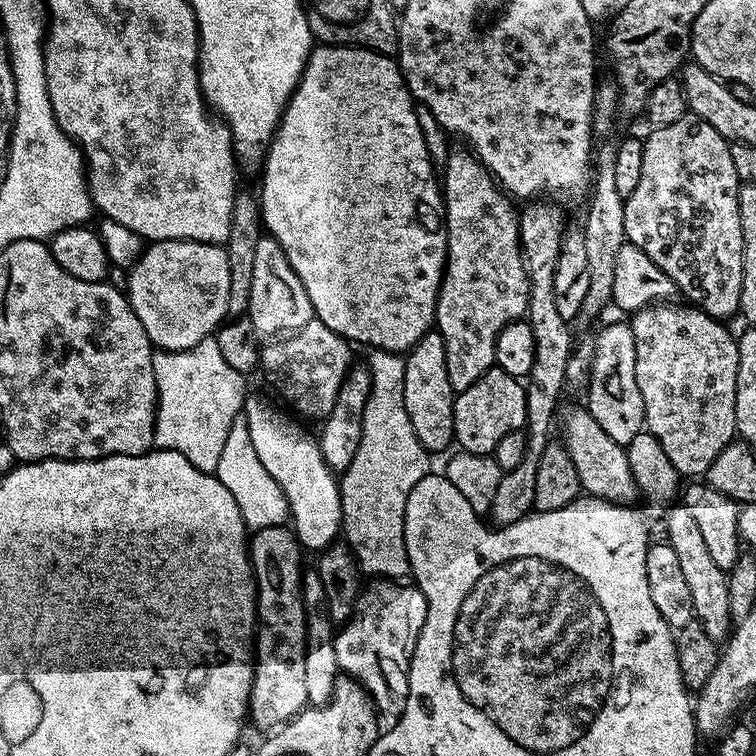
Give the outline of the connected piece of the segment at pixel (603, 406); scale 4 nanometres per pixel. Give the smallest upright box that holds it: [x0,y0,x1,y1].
[586,323,644,445]

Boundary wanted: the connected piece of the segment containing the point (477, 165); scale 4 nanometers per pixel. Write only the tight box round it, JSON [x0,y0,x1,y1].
[434,150,530,393]

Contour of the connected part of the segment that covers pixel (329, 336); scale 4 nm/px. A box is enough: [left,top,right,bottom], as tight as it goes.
[259,318,354,422]

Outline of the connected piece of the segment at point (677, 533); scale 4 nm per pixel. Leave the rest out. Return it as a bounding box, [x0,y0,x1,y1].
[664,502,734,641]

